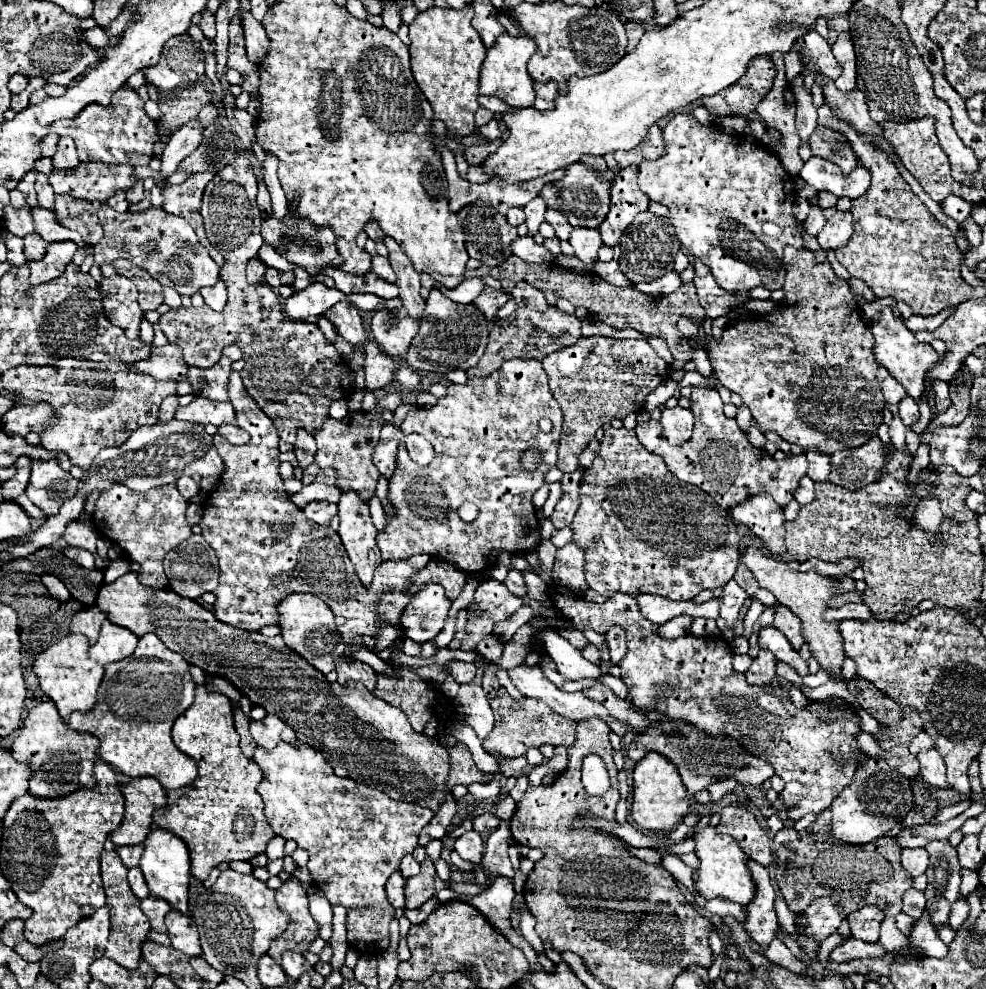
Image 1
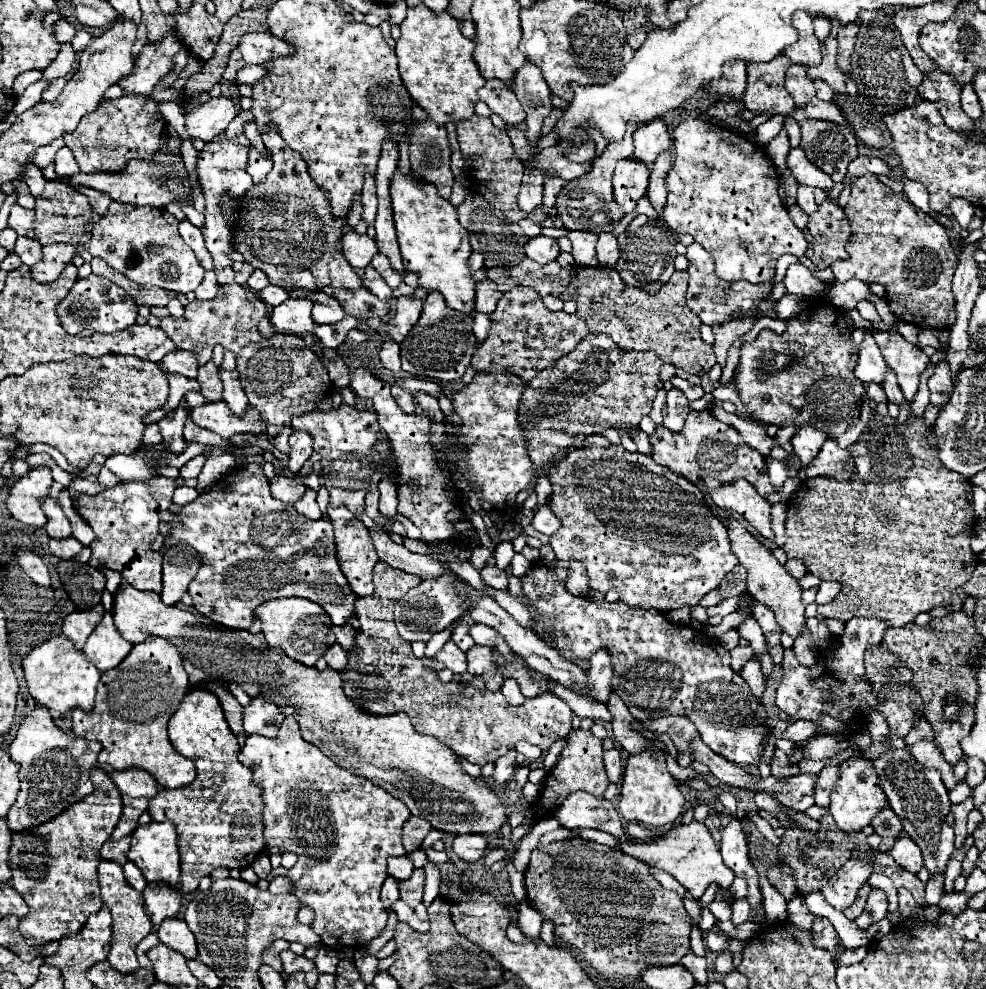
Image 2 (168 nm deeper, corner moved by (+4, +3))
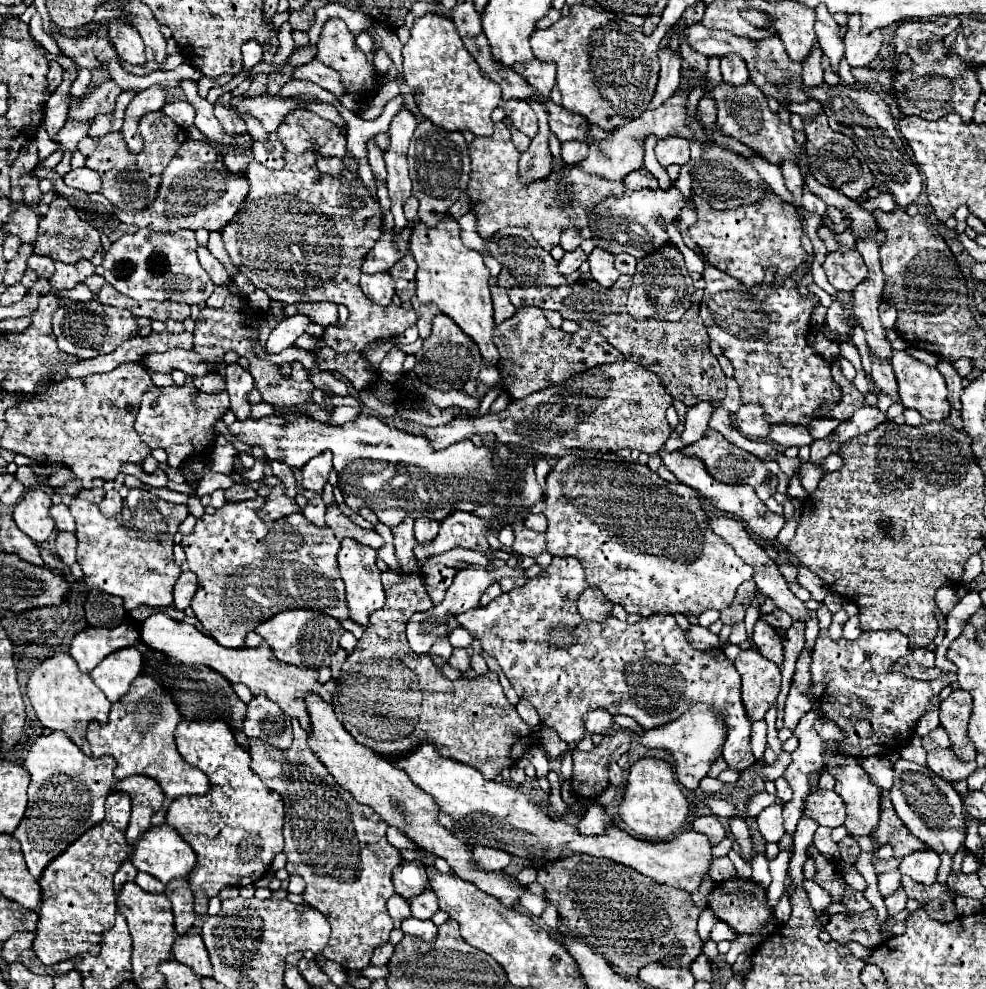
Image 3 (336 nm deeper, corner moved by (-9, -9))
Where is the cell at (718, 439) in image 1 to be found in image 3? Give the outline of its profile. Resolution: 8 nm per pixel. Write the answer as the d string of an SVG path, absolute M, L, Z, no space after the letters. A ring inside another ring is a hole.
M712 428L706 430L706 436L704 436L704 438L700 438L698 442L694 442L694 444L682 448L680 452L688 454L688 456L698 456L698 458L706 464L708 472L710 472L718 482L724 482L724 484L748 484L748 486L752 486L752 488L756 490L756 494L758 494L760 500L768 500L768 498L772 498L772 496L776 494L778 478L764 466L764 462L758 460L756 456L752 456L750 452L744 452L744 450L736 448L736 446L730 444L720 432L716 432L716 430L712 430Z

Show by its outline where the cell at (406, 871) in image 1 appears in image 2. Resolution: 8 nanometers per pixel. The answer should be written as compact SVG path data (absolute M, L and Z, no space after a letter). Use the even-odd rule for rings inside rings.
M407 856L389 858L387 866L389 866L389 876L393 876L395 880L407 880L411 876L411 872L415 870L415 866L407 860Z

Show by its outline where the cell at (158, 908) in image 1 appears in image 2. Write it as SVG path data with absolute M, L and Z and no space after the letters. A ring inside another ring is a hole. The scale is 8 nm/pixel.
M163 882L147 884L147 888L143 890L143 906L145 906L145 912L151 918L153 926L159 928L159 924L165 918L177 916L179 906L181 906L181 892L169 888Z

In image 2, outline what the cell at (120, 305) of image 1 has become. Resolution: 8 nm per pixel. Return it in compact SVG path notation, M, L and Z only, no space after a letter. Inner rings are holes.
M91 274L89 278L81 278L75 282L67 298L61 300L61 304L57 306L57 314L59 314L59 322L63 322L65 330L71 334L77 334L85 326L95 332L111 334L111 332L125 330L135 324L137 304L123 288L113 284L111 280Z

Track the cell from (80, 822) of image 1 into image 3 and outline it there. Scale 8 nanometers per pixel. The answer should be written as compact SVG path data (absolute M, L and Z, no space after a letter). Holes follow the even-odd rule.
M112 792L106 802L106 818L102 824L82 834L42 874L42 904L36 910L40 920L34 938L34 952L42 964L58 964L76 958L82 952L100 952L102 934L114 926L114 916L118 912L112 878L130 852L126 840L130 808L132 804L126 792Z

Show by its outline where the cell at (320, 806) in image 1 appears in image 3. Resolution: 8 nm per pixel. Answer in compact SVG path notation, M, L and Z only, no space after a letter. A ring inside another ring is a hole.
M292 718L294 742L290 748L280 750L264 740L248 738L248 752L252 758L250 770L260 776L260 780L276 790L284 802L284 854L286 854L286 872L290 876L302 876L306 882L306 892L302 894L306 904L322 912L330 922L330 940L322 950L326 960L338 962L346 972L366 968L370 956L378 944L384 944L390 936L392 920L386 912L386 900L394 894L392 870L402 862L400 850L390 846L386 840L386 822L364 804L358 804L350 792L334 784L334 778L328 774L326 766L310 752L306 742L306 730L300 728L298 720Z

